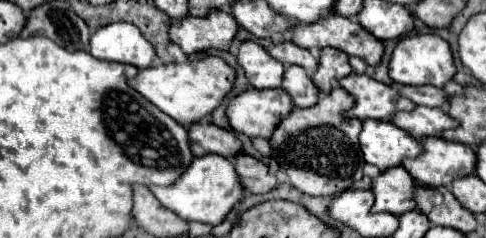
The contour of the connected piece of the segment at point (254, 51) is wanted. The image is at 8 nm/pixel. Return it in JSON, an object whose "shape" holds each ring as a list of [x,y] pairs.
{"shape":[[[243,42],[239,46],[239,54],[237,54],[237,62],[239,66],[245,70],[245,76],[249,80],[249,84],[253,88],[279,88],[281,86],[281,80],[283,80],[283,72],[285,72],[285,66],[281,62],[277,62],[263,46],[259,46],[257,42]]]}

